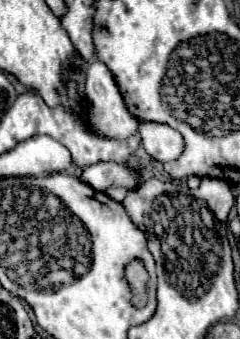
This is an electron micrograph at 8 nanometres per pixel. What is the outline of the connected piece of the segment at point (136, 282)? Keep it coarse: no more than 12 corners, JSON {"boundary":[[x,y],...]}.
{"boundary":[[142,261],[126,265],[134,307],[146,305],[148,273]]}

